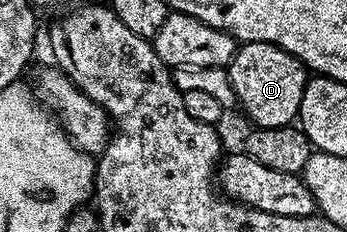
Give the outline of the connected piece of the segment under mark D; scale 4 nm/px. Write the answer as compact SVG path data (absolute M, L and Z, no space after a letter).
M250 40L238 47L236 54L233 55L232 62L227 65L227 71L231 86L237 95L240 111L243 110L249 115L250 125L258 128L287 127L292 125L300 117L303 90L311 76L298 56L293 56L277 44Z

